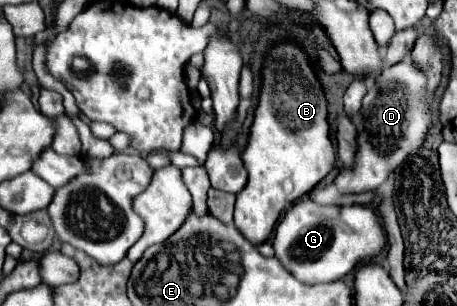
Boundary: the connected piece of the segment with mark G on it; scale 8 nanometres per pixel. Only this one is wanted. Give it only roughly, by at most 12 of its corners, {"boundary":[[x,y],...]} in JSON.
{"boundary":[[301,198],[275,258],[307,284],[345,278],[385,246],[365,206]]}

